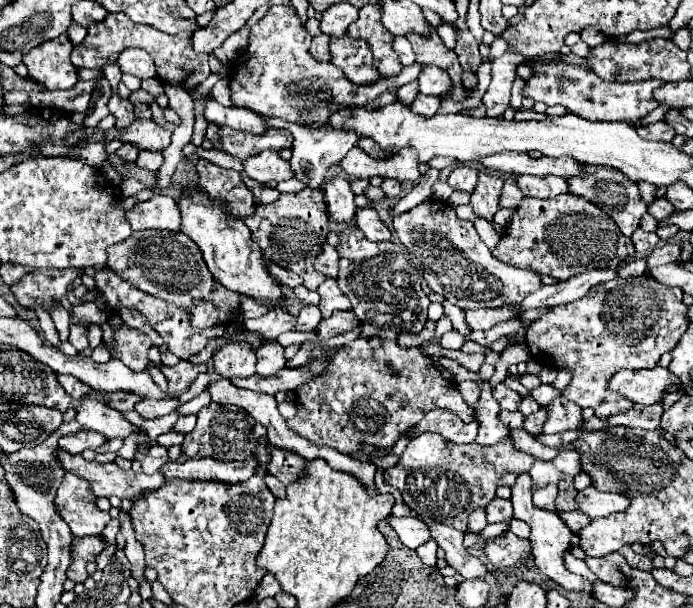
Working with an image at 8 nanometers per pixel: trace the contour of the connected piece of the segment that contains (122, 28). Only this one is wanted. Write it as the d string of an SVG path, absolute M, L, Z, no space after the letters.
M110 13L102 23L92 23L88 27L88 35L80 47L74 47L72 51L72 63L76 67L96 67L102 69L106 63L114 63L116 57L126 47L140 47L148 51L156 61L156 71L160 81L182 85L188 91L194 89L198 83L202 83L210 75L208 67L208 55L196 55L192 49L192 37L190 33L178 33L178 35L166 35L162 31L154 31L154 27L138 25L128 19L128 15L122 13Z

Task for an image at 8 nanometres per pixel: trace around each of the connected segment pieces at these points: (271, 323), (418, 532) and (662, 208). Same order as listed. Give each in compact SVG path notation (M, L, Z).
M274 307L258 319L246 319L244 327L248 331L262 333L266 339L278 339L280 333L294 327L294 321L296 321L296 317L292 317L288 311L282 311L280 307Z
M392 515L390 525L398 533L400 541L406 547L412 547L412 549L418 549L420 545L424 545L426 541L432 539L430 529L426 527L426 523L418 517L414 517L414 515L410 515L410 517L394 517Z
M656 197L654 203L650 203L650 207L648 207L648 213L652 217L656 217L658 221L664 219L664 217L668 217L672 211L674 211L674 207L672 207L672 203L666 197Z

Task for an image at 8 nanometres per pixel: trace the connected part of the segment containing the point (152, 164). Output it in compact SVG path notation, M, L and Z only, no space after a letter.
M140 151L136 163L142 167L142 169L150 169L150 171L156 171L160 169L160 165L164 163L164 155L162 153L154 153L154 151Z

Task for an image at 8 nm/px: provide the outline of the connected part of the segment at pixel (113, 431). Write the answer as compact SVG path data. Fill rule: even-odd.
M74 399L72 401L76 409L76 421L86 431L98 431L106 435L108 439L120 437L126 439L132 433L132 423L128 423L120 411L114 411L112 407L106 407L106 403L98 403L96 399Z

